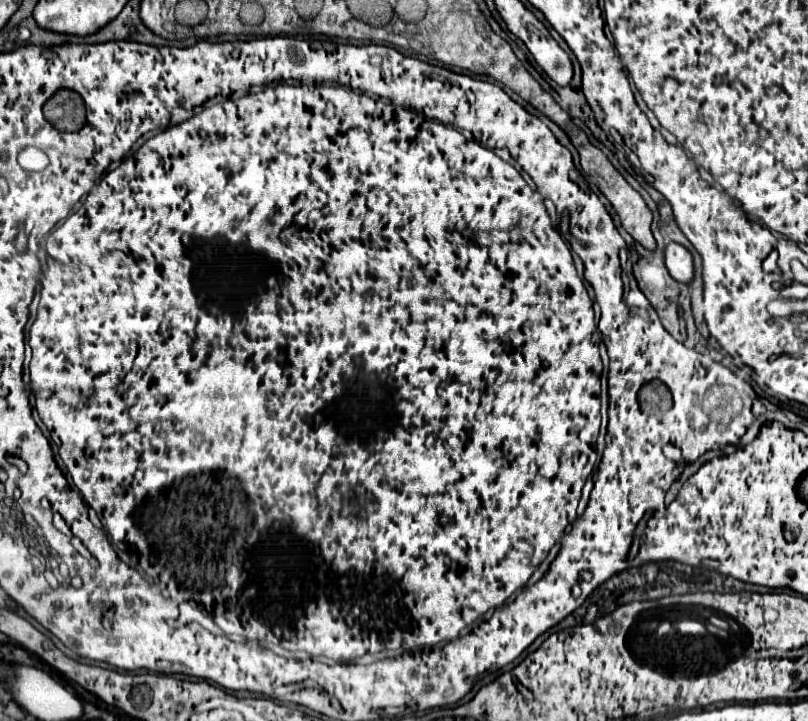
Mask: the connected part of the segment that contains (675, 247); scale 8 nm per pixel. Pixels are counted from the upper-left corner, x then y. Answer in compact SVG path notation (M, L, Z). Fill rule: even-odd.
M670 242L666 244L666 268L670 276L682 284L690 284L694 280L694 260L688 248L682 244Z

